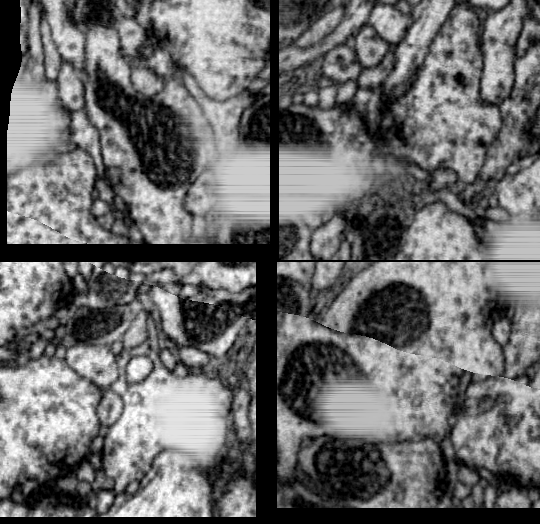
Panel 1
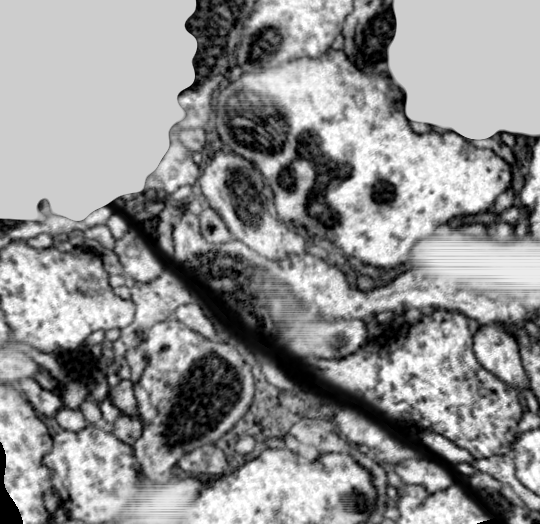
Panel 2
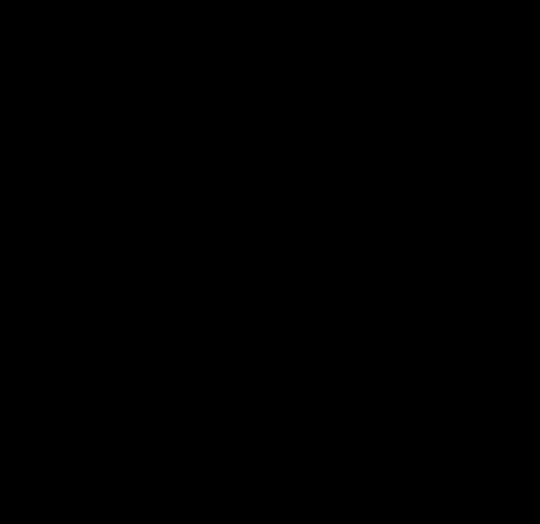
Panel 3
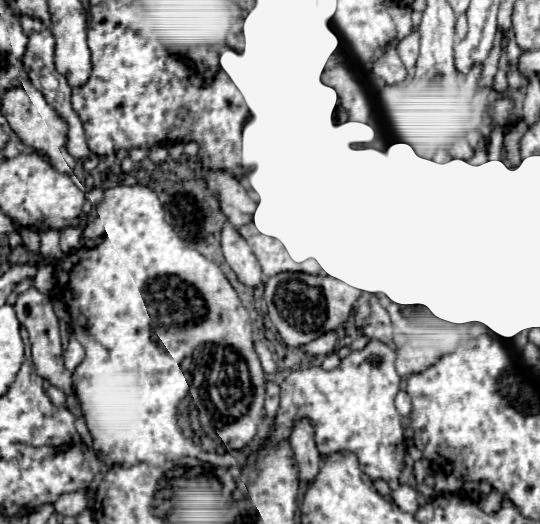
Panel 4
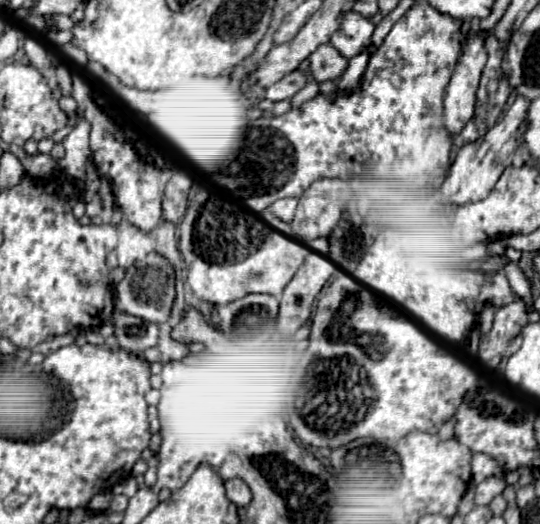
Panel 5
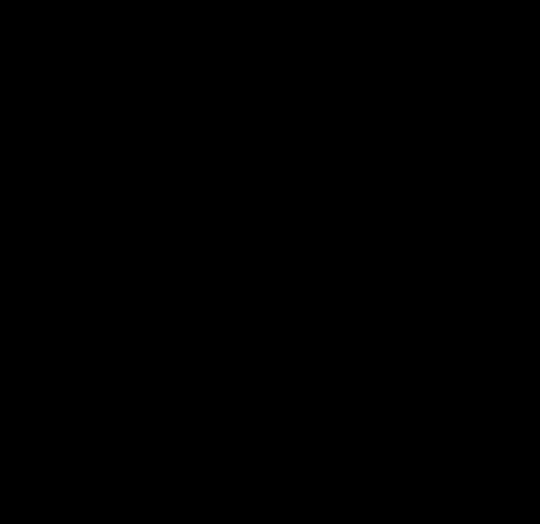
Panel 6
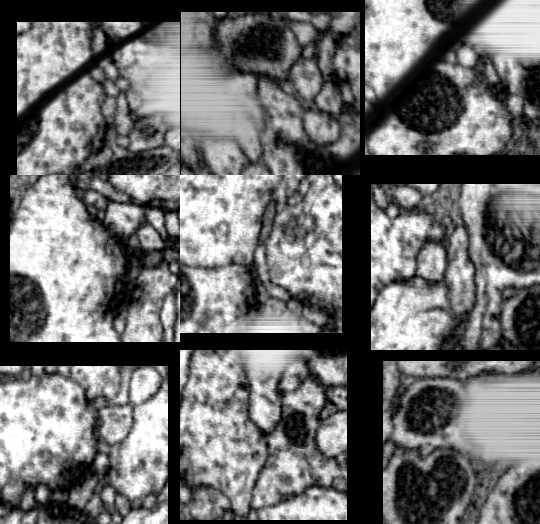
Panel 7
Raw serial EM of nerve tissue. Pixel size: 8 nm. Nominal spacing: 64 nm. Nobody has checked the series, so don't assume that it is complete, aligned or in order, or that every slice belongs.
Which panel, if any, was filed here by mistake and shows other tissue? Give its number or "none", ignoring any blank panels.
none

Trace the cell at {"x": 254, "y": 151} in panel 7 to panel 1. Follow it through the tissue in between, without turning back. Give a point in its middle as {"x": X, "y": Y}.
{"x": 71, "y": 88}

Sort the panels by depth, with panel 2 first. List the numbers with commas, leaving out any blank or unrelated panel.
2, 5, 4, 1, 7

